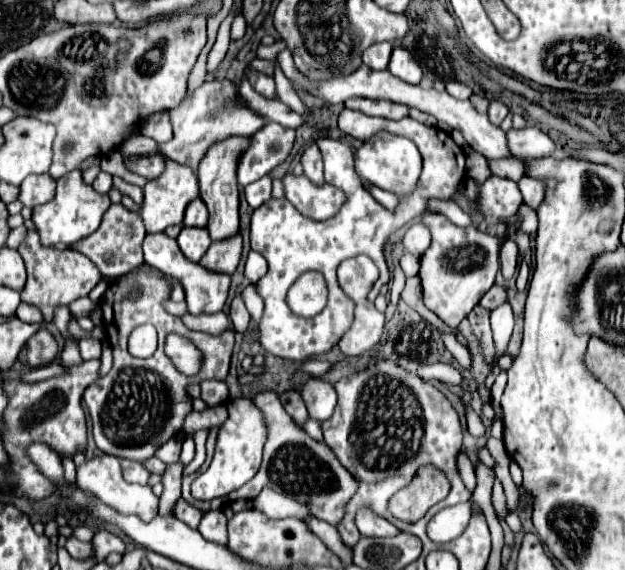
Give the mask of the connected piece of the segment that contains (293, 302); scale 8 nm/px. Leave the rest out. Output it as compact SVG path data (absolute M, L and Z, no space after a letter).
M309 271L301 275L287 291L287 305L299 317L313 317L327 305L327 285L321 273Z

